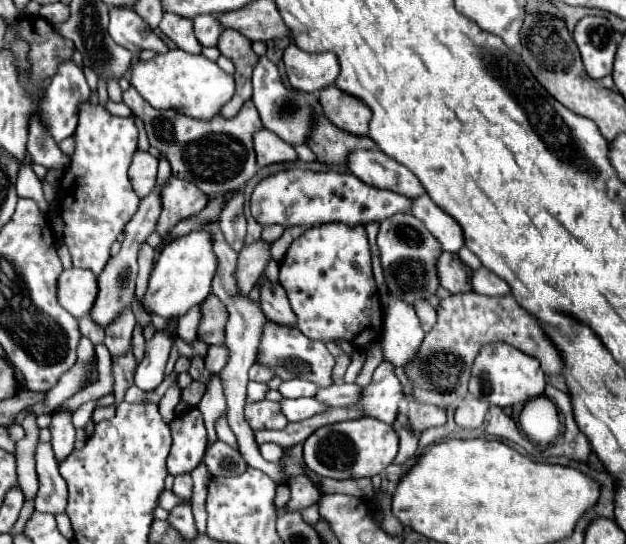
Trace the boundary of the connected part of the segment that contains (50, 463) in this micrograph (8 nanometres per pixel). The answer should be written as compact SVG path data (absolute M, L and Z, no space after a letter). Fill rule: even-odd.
M37 441L35 471L39 477L39 491L35 497L35 509L43 513L63 513L67 507L67 485L59 475L59 465L51 443Z

